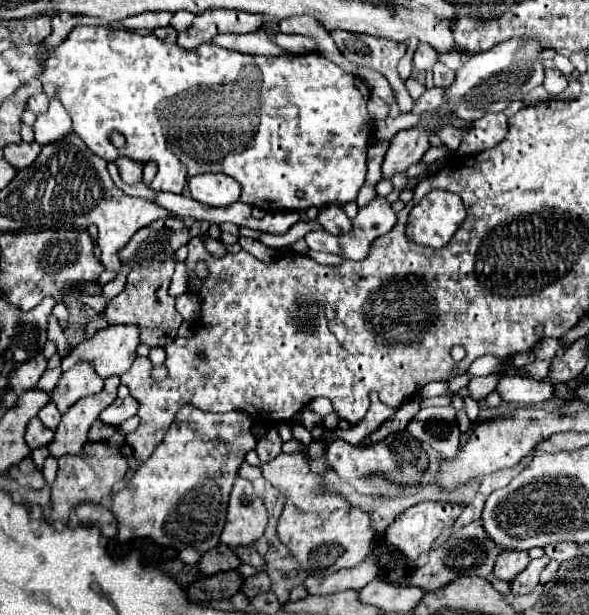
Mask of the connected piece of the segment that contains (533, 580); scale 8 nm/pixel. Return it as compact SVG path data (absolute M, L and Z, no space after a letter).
M541 557L541 559L533 559L525 571L521 571L513 581L509 581L511 585L511 595L527 595L531 593L537 585L539 585L539 573L543 571L543 567L549 563L549 557Z

